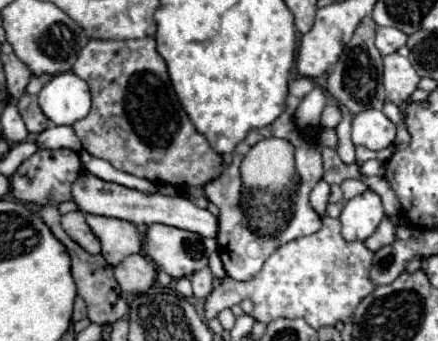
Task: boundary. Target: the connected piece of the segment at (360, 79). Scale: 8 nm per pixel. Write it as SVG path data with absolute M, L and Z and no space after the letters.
M365 17L359 27L355 29L353 39L345 45L343 55L339 57L339 61L331 67L331 75L327 81L327 89L331 93L331 97L339 103L343 103L351 113L361 113L365 109L381 109L385 105L385 91L383 91L383 83L381 83L381 75L383 75L383 57L377 51L375 43L373 43L373 35L375 35L377 25L373 23L371 17Z

